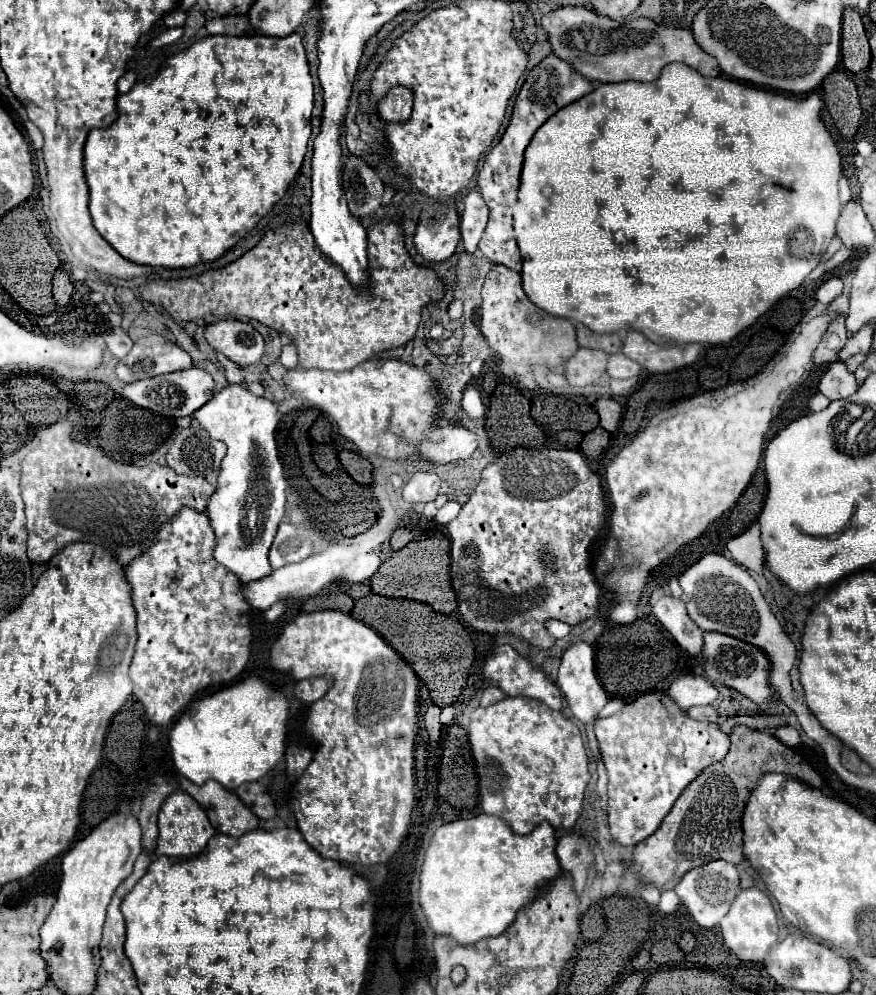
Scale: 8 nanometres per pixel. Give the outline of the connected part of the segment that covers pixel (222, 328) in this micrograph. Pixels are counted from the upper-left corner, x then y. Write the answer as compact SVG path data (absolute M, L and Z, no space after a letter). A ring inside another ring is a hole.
M222 319L206 325L206 341L238 365L258 363L264 355L262 335L244 321Z

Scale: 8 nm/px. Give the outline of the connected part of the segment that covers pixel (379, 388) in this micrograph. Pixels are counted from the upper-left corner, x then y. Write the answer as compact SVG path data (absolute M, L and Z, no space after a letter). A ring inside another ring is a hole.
M368 359L350 371L334 373L322 369L294 367L282 375L284 389L296 397L326 411L338 425L340 433L350 439L360 455L382 455L390 459L406 459L420 455L434 465L470 457L478 439L462 425L436 427L432 415L440 401L434 381L410 363L396 359Z

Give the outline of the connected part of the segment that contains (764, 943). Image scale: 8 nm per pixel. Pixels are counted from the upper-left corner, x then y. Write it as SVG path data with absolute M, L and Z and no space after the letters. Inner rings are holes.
M758 887L742 889L736 895L730 911L720 921L720 927L722 927L726 947L732 953L736 953L742 961L762 961L766 957L768 949L778 943L776 911L774 911L772 901L768 899L768 895L764 891L760 891Z

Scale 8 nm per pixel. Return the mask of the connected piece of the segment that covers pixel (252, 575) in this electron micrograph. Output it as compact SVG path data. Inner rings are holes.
M228 385L202 405L194 417L206 427L212 439L224 441L228 447L220 465L218 489L206 509L216 535L214 559L234 573L240 583L262 579L272 571L268 549L286 511L284 491L288 487L274 441L274 429L278 425L276 403L248 393L242 385Z

